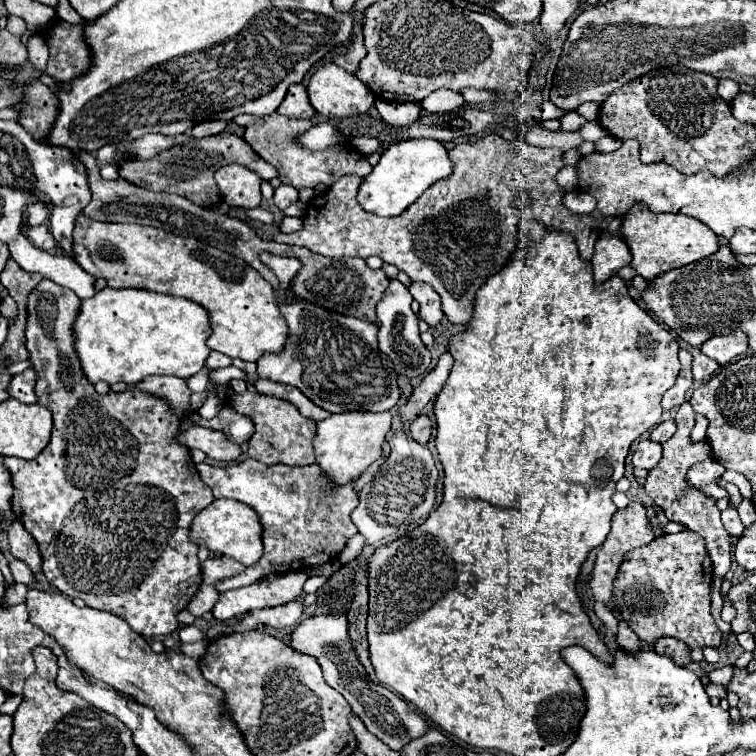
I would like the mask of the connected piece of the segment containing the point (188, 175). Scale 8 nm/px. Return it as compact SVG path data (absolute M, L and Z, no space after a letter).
M227 130L219 132L215 136L201 138L201 140L189 138L183 144L161 150L157 156L153 156L151 160L145 160L145 162L121 164L119 176L125 178L127 182L149 188L153 192L175 192L175 194L185 196L187 200L207 208L207 206L221 202L221 192L219 192L213 176L221 166L227 166L227 164L241 164L245 168L251 168L263 180L271 180L277 176L277 170L269 162L265 162L261 156L257 156L243 138L239 138Z

